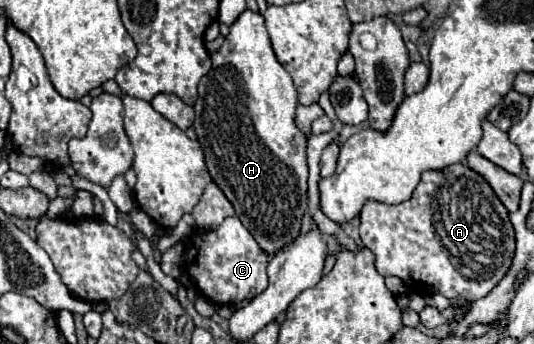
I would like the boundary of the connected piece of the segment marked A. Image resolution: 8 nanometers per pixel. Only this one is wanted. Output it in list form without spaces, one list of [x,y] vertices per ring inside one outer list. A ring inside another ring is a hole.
[[[464,164],[424,172],[414,196],[402,204],[366,204],[360,212],[360,240],[376,256],[376,270],[382,276],[398,276],[418,294],[430,288],[448,300],[464,298],[470,302],[486,296],[502,280],[514,256],[508,210],[490,184]],[[440,184],[442,210],[432,210]]]

